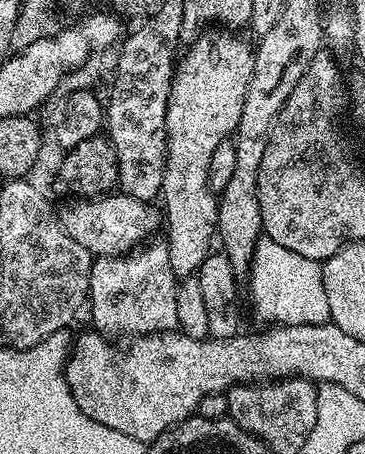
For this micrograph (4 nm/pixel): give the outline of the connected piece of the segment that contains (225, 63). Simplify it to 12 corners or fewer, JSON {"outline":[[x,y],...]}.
{"outline":[[210,27],[180,54],[159,201],[171,271],[214,244],[211,155],[237,132],[254,46]]}

